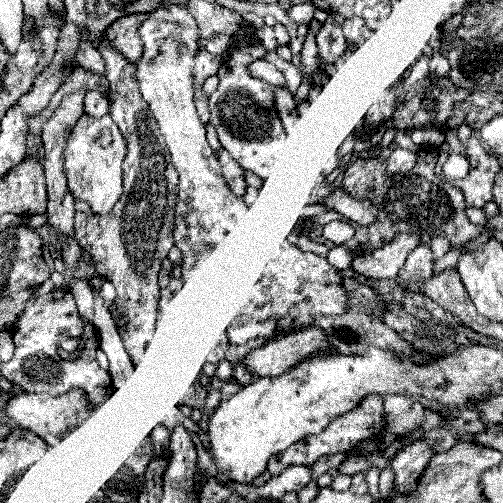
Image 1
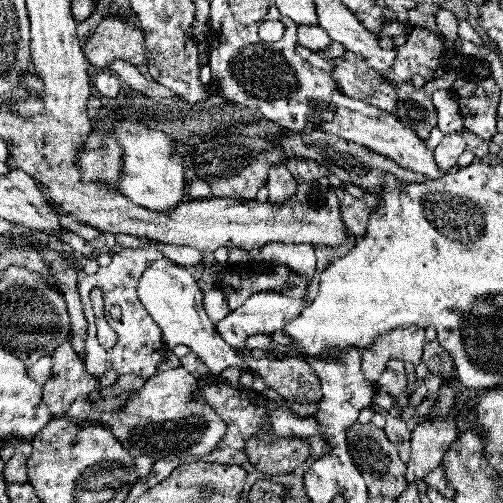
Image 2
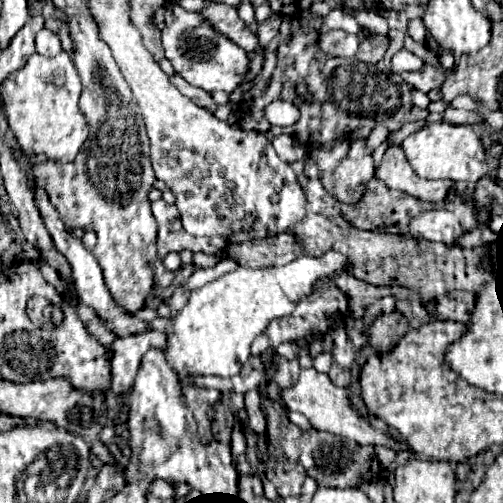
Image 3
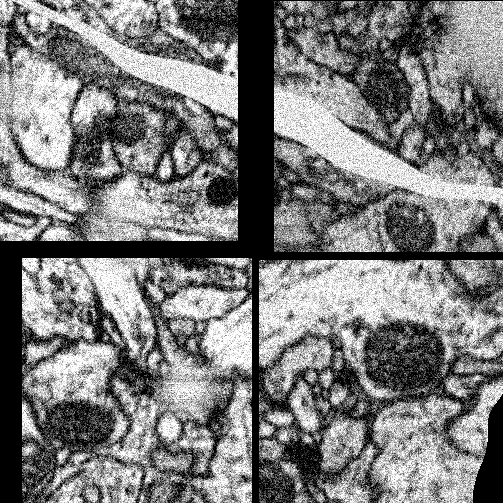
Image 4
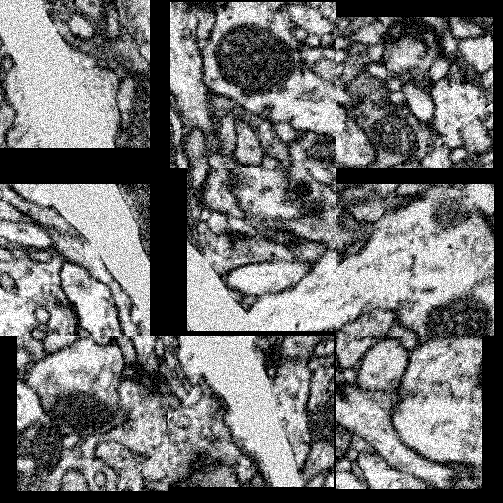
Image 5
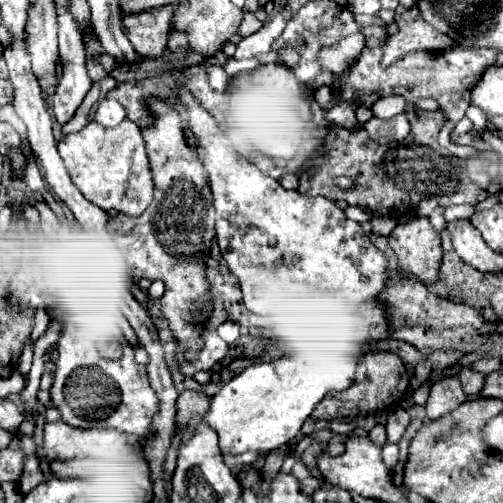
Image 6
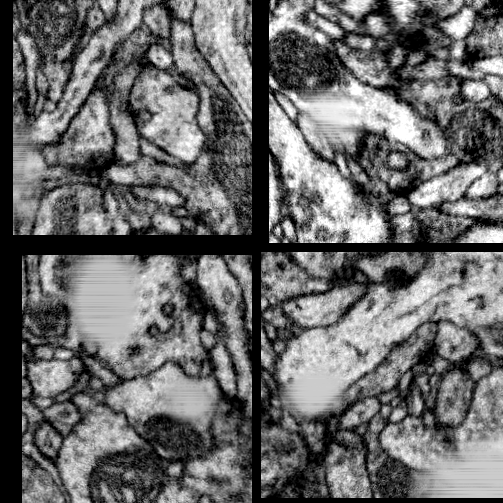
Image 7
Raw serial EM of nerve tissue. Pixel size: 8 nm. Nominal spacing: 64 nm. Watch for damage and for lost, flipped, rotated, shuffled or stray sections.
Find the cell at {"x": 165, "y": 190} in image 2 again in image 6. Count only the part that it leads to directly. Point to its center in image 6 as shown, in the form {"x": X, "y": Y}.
{"x": 108, "y": 165}

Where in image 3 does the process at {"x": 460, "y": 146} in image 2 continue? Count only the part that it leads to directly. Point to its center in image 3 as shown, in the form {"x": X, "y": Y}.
{"x": 346, "y": 183}

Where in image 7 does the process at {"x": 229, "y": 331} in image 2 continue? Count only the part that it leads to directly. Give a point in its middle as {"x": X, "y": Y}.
{"x": 326, "y": 310}

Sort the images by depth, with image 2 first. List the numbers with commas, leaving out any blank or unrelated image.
2, 4, 5, 7, 1, 3, 6

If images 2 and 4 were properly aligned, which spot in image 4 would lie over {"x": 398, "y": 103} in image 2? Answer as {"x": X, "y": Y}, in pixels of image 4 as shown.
{"x": 367, "y": 72}

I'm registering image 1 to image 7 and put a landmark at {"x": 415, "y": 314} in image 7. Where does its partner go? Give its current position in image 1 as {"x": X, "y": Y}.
{"x": 363, "y": 385}

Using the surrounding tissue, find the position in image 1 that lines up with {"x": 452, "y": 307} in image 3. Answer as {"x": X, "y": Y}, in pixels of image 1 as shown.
{"x": 484, "y": 432}

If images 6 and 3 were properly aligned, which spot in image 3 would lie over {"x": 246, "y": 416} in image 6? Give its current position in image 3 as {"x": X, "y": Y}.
{"x": 195, "y": 341}

